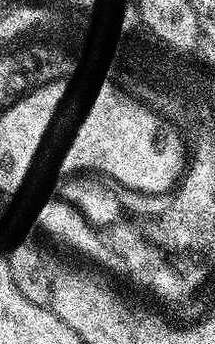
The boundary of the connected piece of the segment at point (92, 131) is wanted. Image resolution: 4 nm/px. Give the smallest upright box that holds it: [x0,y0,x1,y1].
[82,99,186,196]

